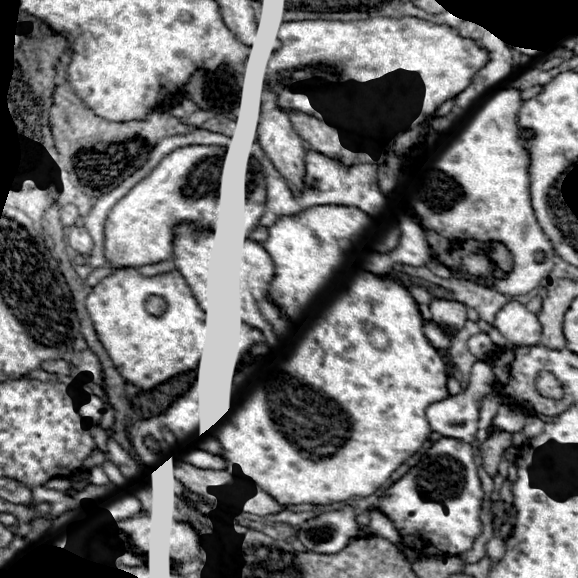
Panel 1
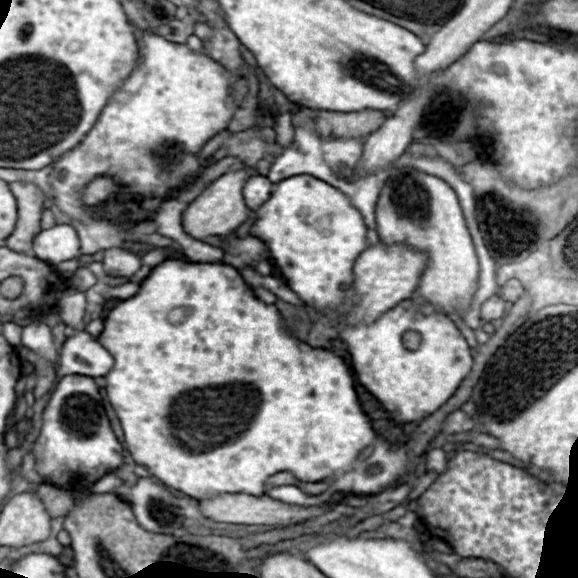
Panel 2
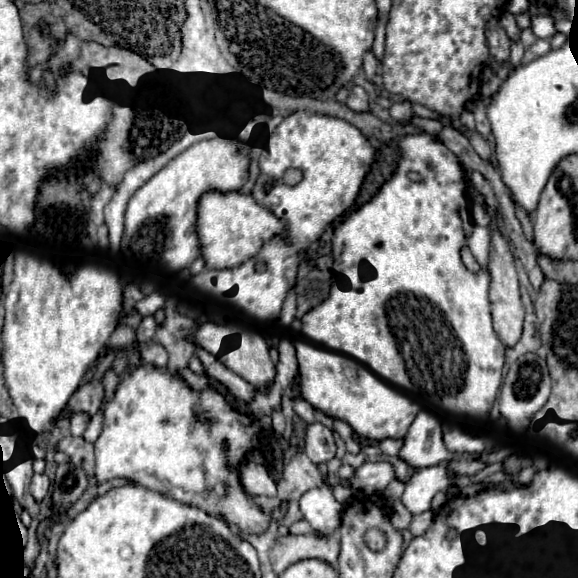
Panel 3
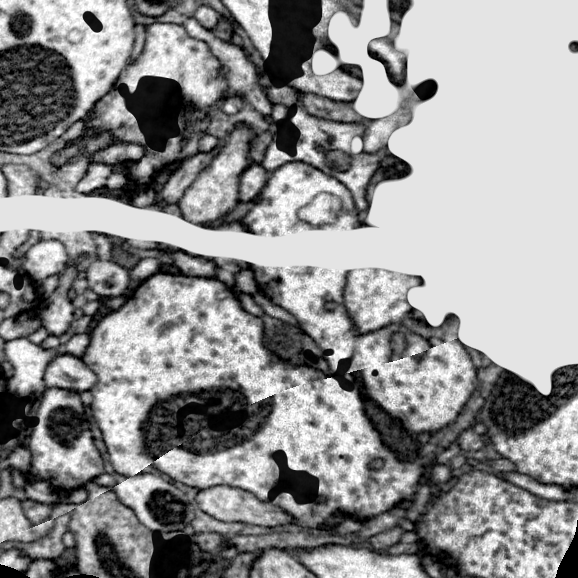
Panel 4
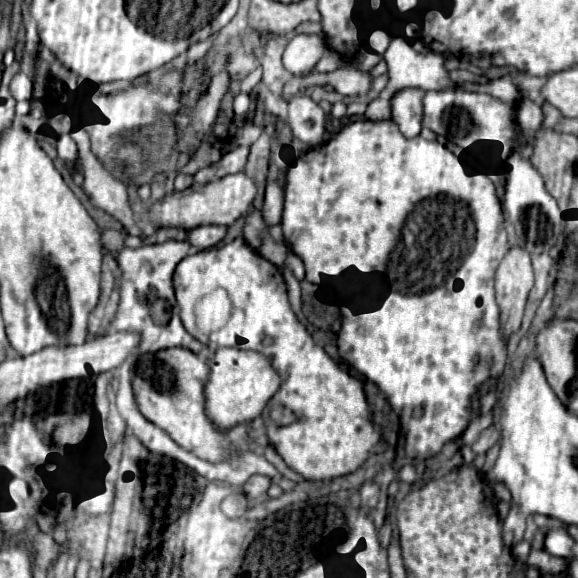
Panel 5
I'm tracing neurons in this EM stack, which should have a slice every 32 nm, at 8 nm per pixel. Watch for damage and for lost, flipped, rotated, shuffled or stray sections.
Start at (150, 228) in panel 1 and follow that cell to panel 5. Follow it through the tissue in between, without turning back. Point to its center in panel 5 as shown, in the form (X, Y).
(168, 385)

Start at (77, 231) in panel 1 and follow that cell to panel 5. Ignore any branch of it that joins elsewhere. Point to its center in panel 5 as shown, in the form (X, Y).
(253, 488)

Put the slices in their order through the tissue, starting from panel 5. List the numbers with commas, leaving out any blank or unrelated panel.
5, 4, 3, 2, 1

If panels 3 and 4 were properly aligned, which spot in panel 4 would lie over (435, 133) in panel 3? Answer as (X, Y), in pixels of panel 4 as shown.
(408, 502)

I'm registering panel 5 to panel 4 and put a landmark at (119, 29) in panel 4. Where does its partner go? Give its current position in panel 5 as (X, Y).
(92, 64)

